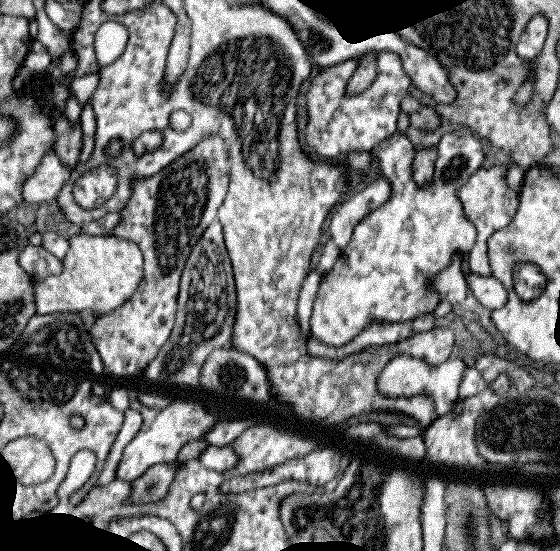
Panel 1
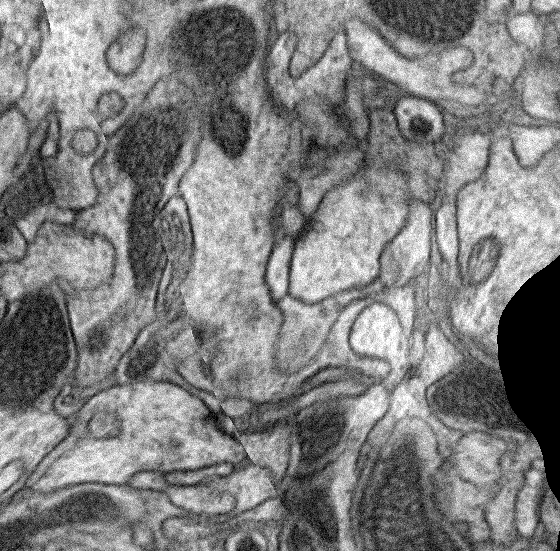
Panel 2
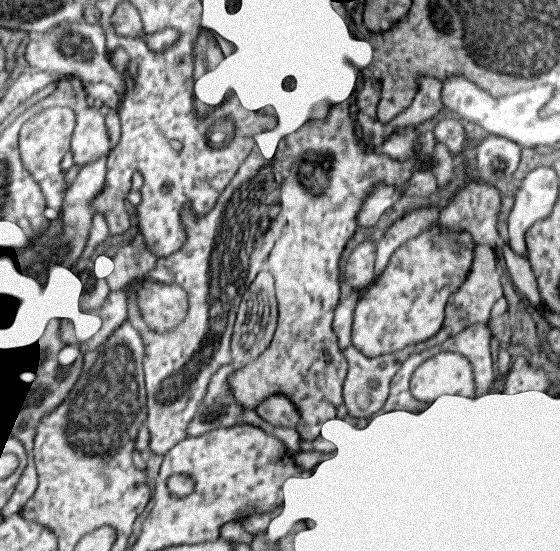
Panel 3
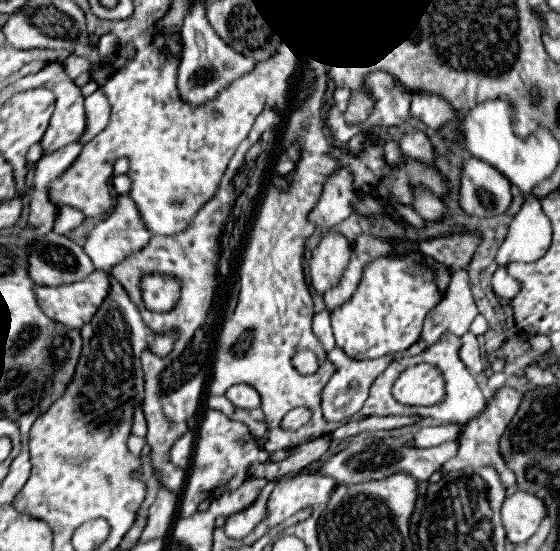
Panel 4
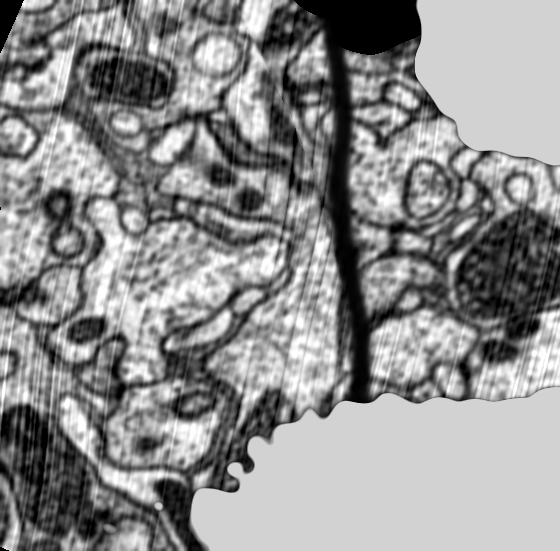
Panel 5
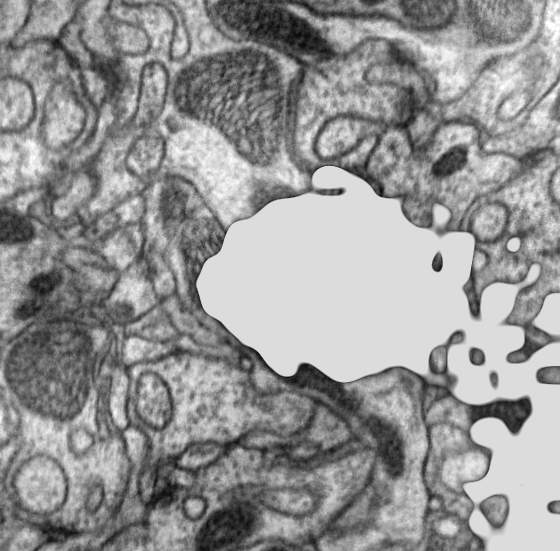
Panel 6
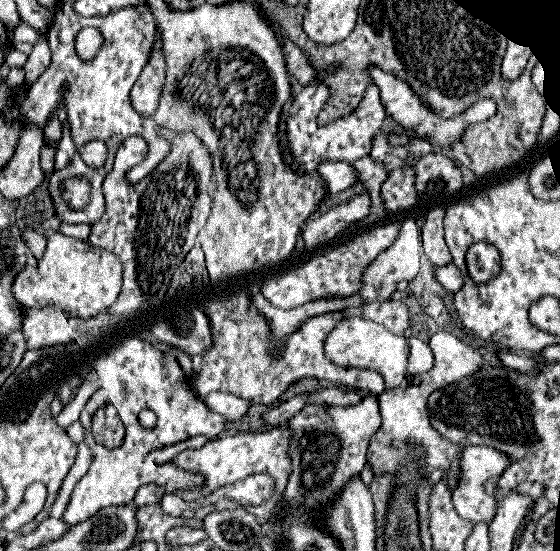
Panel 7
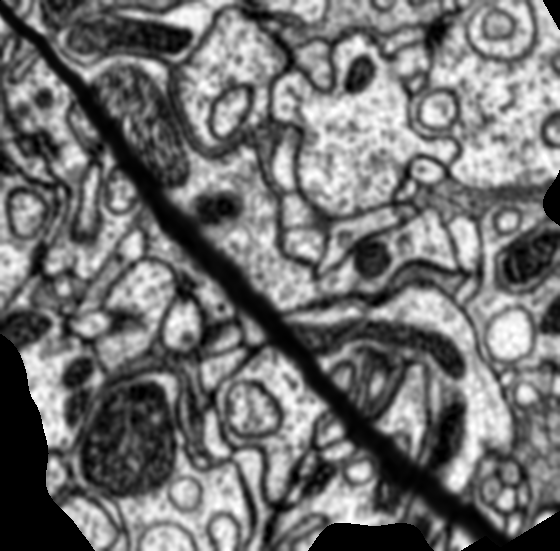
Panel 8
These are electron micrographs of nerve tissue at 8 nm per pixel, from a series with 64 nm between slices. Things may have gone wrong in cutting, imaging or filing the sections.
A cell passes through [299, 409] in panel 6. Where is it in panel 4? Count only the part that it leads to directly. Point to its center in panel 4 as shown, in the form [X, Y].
[205, 454]

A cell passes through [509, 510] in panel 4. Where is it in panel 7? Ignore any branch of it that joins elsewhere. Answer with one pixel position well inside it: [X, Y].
[470, 500]

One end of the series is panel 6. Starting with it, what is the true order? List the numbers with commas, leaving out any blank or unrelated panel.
6, 8, 5, 1, 7, 2, 3, 4

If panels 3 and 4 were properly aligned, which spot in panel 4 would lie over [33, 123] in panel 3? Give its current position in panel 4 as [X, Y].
[10, 104]

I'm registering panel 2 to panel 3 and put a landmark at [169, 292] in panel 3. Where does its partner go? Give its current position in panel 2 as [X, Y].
[90, 245]

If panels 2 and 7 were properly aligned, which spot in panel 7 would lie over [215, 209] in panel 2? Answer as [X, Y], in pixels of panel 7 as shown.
[229, 261]

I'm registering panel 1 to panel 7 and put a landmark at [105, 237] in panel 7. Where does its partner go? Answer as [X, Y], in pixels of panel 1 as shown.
[124, 226]

